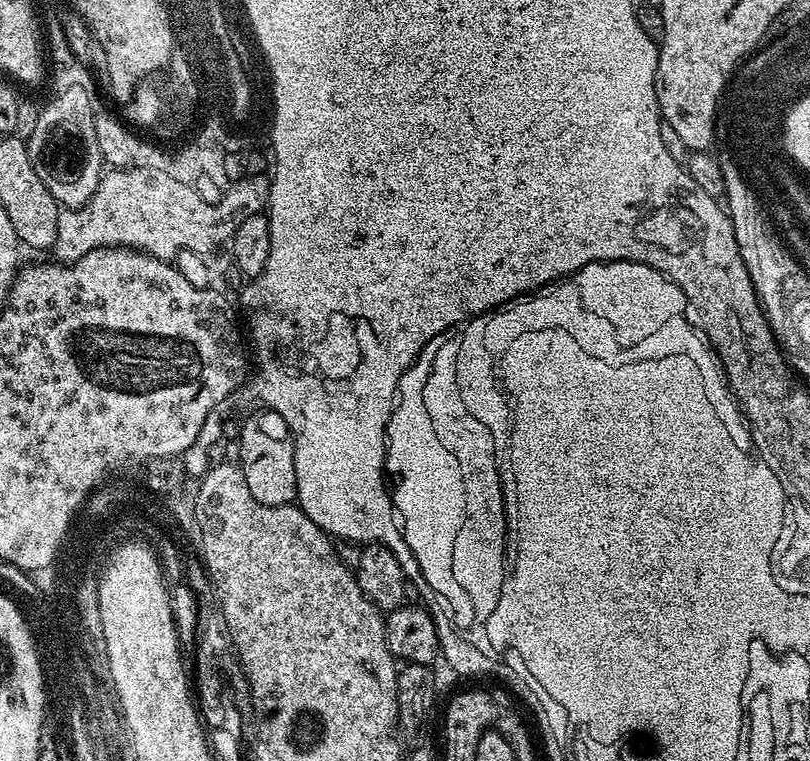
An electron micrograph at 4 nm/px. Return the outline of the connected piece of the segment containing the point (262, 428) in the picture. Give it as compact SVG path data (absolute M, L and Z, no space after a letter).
M259 410L248 421L240 424L238 466L250 486L250 494L262 506L282 506L296 500L296 471L294 470L294 446L292 432L286 426L282 414Z

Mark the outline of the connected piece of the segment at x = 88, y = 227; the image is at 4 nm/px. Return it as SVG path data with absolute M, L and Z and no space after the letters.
M141 166L131 172L128 168L120 168L117 172L105 171L98 182L98 190L81 208L65 208L58 218L58 238L53 242L51 251L56 252L55 259L62 264L73 264L90 250L99 248L135 248L159 260L171 261L178 250L194 251L209 254L215 248L220 248L231 241L238 226L246 218L254 215L252 212L208 212L203 206L188 208L180 201L186 193L182 185L175 188L171 185L172 178L166 172L159 172L149 166Z

